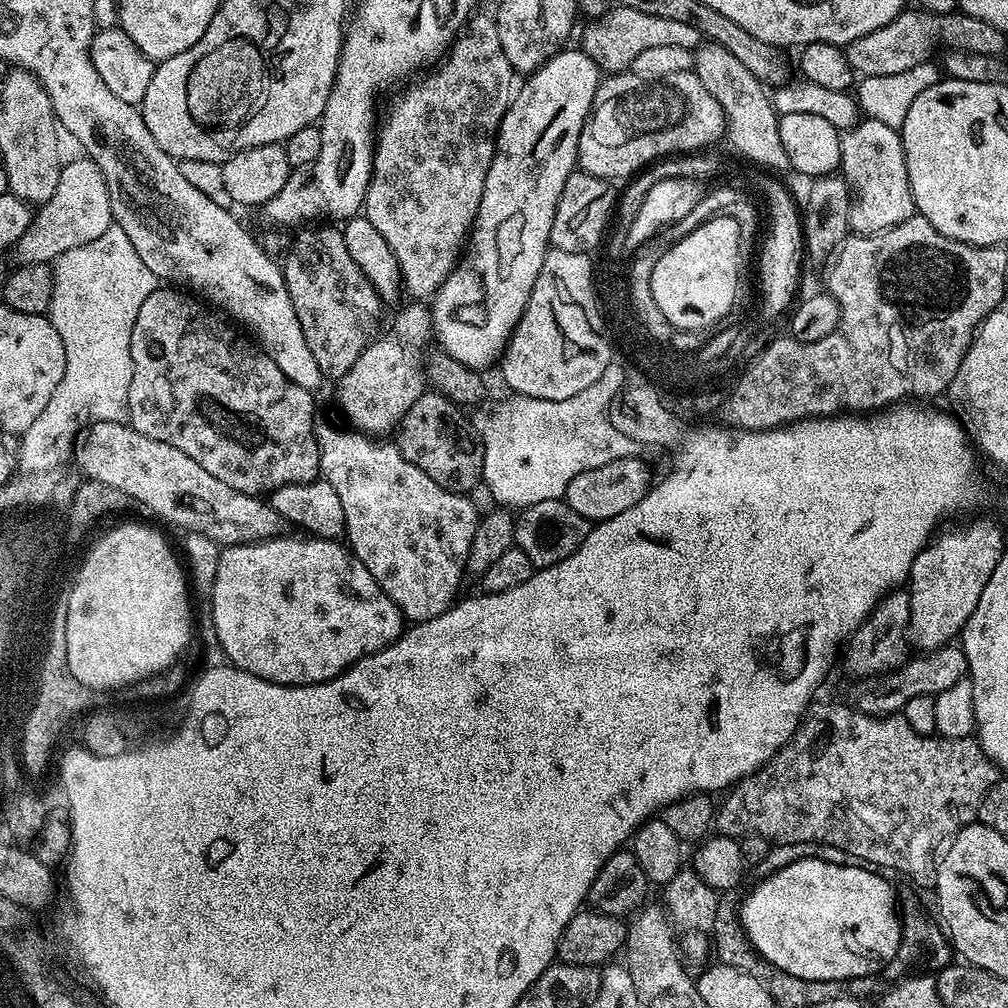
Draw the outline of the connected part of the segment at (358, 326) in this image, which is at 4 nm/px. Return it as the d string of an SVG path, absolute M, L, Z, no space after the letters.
M308 226L297 232L300 233L288 257L282 260L286 290L320 373L329 381L339 382L377 335L382 301L362 270L358 270L358 262L350 258L339 227Z

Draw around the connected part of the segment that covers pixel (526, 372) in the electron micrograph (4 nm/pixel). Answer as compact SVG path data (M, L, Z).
M546 254L530 302L498 361L498 369L513 393L561 400L600 375L609 353L601 337L588 280L588 264L581 256Z

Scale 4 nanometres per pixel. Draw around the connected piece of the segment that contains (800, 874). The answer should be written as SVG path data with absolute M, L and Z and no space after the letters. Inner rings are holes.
M808 856L805 860L799 860L799 858L793 858L790 862L790 866L786 866L785 868L777 867L775 869L776 872L772 872L769 874L765 880L760 880L756 885L753 886L752 889L748 892L748 897L745 898L741 904L738 904L738 915L740 917L740 924L744 927L744 934L747 936L749 942L752 943L753 948L755 948L756 953L759 954L767 964L773 964L774 967L779 972L784 972L788 976L793 976L794 978L798 978L799 980L809 980L810 982L830 982L831 980L853 980L854 978L858 978L859 976L876 976L883 968L890 963L891 960L897 959L898 953L900 952L900 938L902 935L902 920L898 915L898 904L896 908L896 896L892 893L892 888L888 885L887 875L881 874L879 871L873 870L868 866L861 866L856 862L848 862L852 864L835 864L832 860L815 860L814 857Z

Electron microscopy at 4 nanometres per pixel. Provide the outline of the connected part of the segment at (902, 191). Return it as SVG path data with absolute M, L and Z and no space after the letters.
M869 118L861 119L853 128L847 129L840 138L839 171L852 195L848 227L853 233L884 232L906 222L906 218L916 212L906 170L904 143L897 129Z

